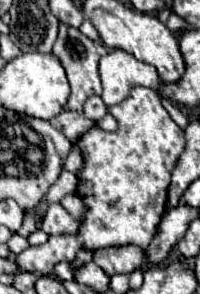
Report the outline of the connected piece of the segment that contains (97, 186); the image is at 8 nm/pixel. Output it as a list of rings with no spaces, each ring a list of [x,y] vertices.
[[[134,87],[130,95],[118,103],[109,107],[109,112],[118,121],[116,131],[102,131],[92,127],[80,137],[80,149],[84,153],[84,169],[78,179],[78,195],[82,197],[84,205],[88,207],[86,219],[80,225],[78,235],[56,235],[50,237],[44,245],[28,247],[22,251],[16,259],[16,263],[30,273],[48,275],[52,273],[52,265],[58,261],[72,261],[80,249],[100,249],[110,245],[140,245],[146,249],[156,233],[156,227],[160,223],[160,217],[166,207],[166,193],[170,185],[170,173],[184,151],[184,131],[172,123],[168,111],[162,107],[158,95],[152,89],[146,87]]]

